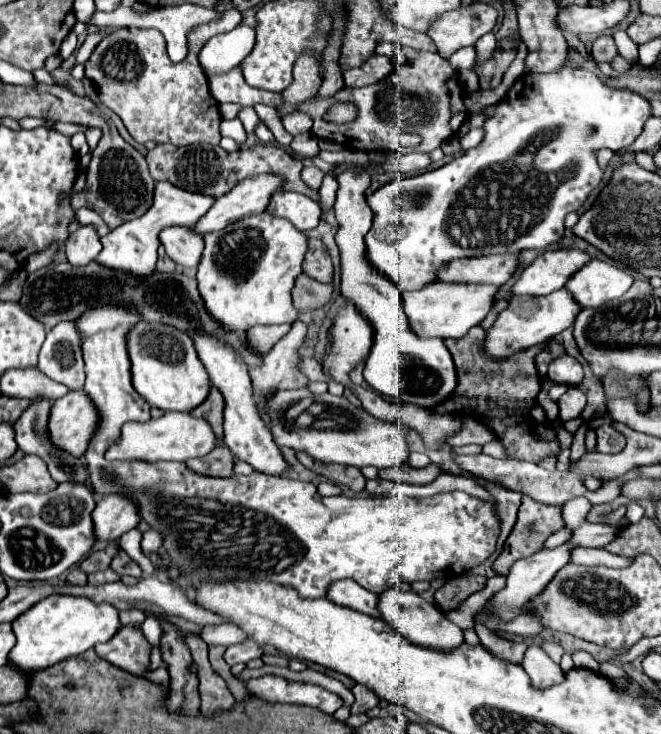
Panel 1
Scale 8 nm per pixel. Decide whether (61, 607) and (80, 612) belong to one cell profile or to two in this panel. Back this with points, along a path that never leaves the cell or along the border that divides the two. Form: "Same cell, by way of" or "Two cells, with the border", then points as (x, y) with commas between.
Same cell, by way of (71, 609)

